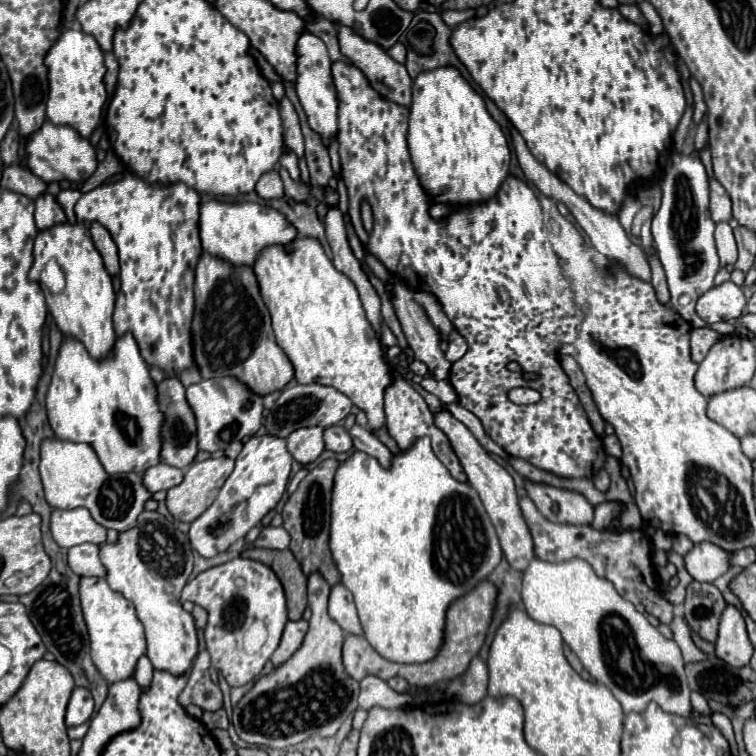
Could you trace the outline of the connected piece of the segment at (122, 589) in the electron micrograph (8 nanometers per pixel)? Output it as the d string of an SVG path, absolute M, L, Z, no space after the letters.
M142 511L136 525L118 533L114 543L100 545L100 561L106 567L108 585L134 603L136 615L144 625L146 655L154 669L182 675L192 667L198 655L196 627L188 611L182 609L180 591L192 573L192 545L188 535L178 529L176 521L168 521L158 511Z

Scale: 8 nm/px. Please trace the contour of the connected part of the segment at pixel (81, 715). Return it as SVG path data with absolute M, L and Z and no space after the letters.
M74 687L72 697L68 701L68 709L66 709L66 725L74 727L80 723L86 723L90 721L92 715L94 715L92 693L88 693L88 689L84 687Z

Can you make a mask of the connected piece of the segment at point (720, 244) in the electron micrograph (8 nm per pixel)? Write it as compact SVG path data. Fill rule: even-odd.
M716 227L716 247L718 247L722 267L726 267L728 263L736 263L738 251L730 227Z

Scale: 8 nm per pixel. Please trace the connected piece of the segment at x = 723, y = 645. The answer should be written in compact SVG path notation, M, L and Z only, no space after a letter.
M726 605L720 617L720 631L716 641L716 657L732 667L744 667L750 663L754 647L748 639L742 613L734 605Z

